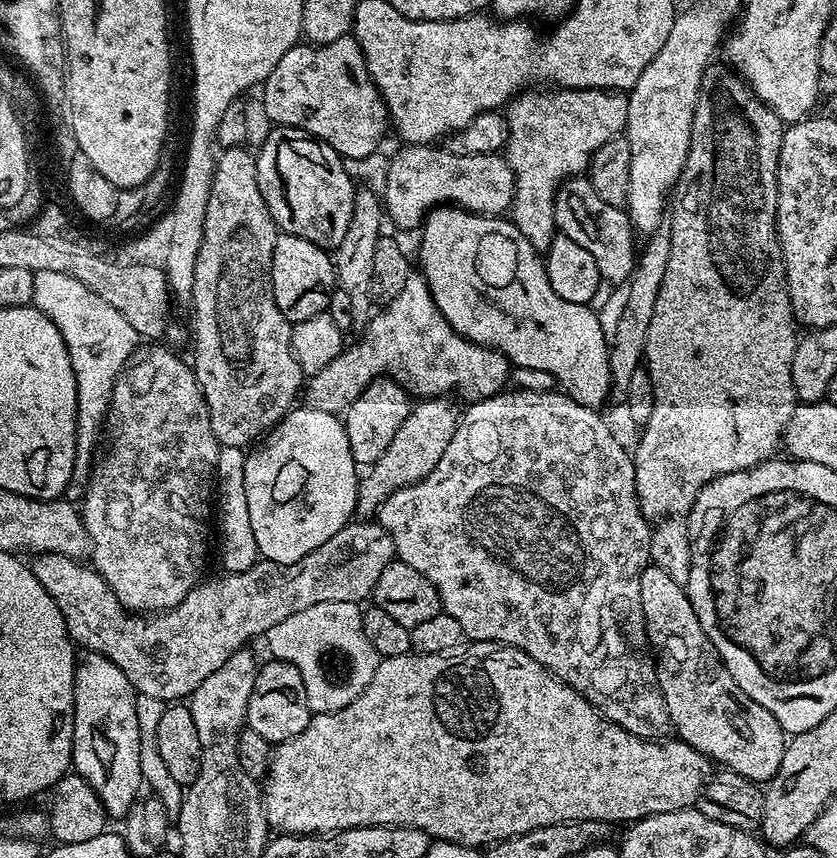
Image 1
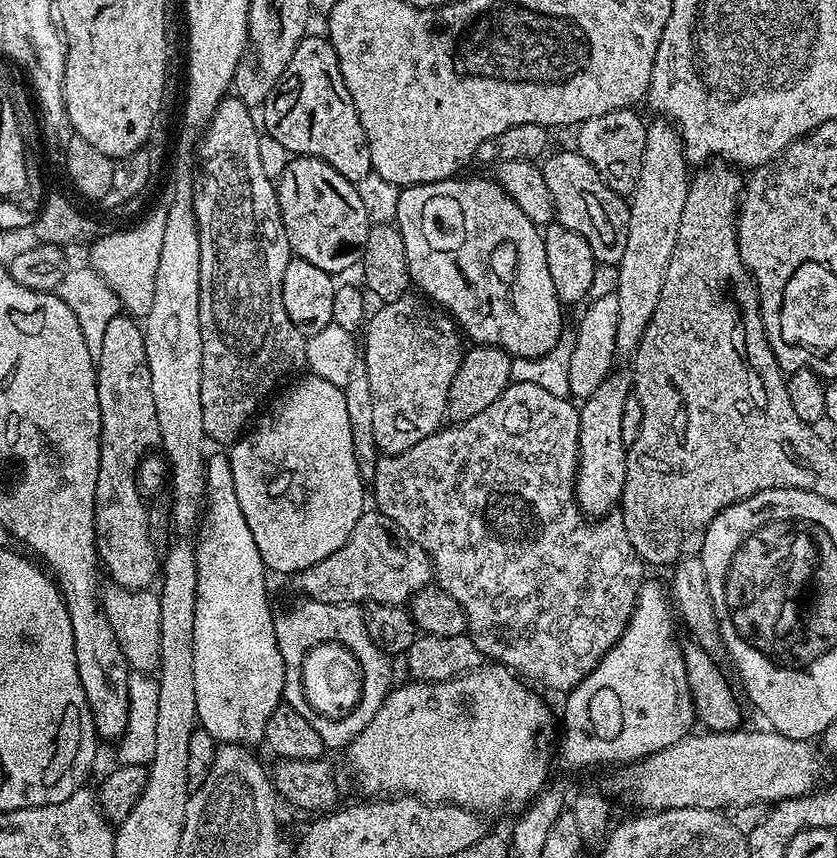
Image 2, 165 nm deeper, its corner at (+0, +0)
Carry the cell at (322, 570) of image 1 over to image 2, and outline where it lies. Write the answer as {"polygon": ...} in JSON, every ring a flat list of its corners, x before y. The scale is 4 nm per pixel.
{"polygon":[[365,510,350,538,330,558,291,577,301,597,331,604,407,605,412,595,433,583,430,558,397,524,378,510]]}

